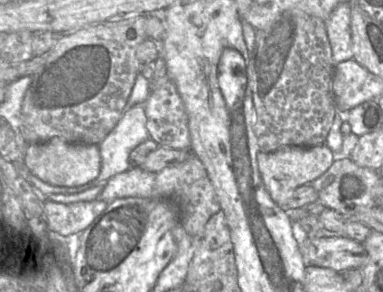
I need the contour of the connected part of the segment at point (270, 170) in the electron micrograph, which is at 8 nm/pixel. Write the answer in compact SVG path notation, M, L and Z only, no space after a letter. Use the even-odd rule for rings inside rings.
M325 144L313 147L282 147L274 152L259 152L257 155L258 169L266 190L272 200L281 208L295 190L305 184L311 184L324 174L334 162L334 153Z

